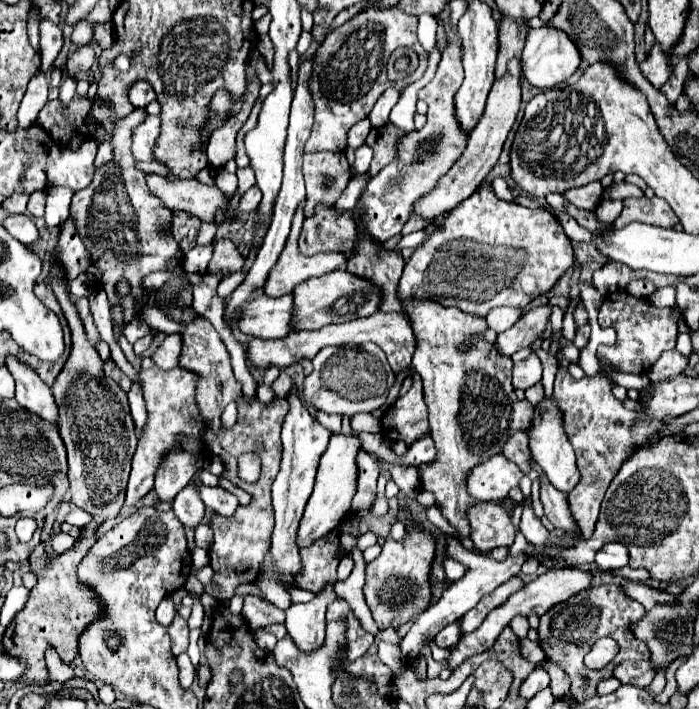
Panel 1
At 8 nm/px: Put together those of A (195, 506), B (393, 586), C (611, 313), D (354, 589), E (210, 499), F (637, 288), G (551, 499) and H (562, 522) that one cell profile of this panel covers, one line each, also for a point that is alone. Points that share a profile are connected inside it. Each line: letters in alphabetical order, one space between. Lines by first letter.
A
B
C
D
E
F
G H

